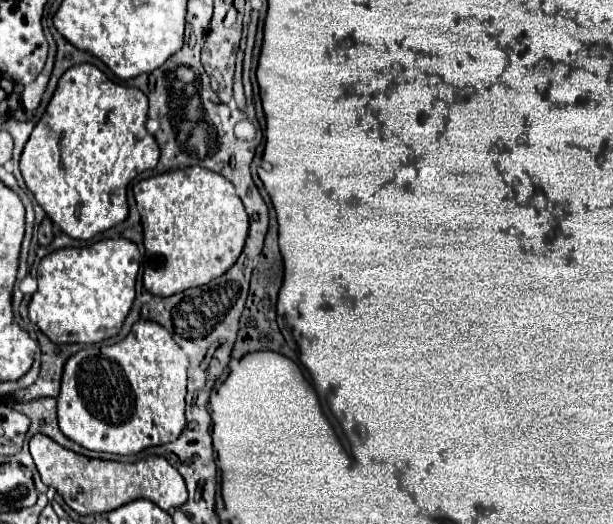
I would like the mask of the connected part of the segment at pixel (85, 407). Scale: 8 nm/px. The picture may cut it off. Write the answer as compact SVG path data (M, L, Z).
M151 320L133 324L129 336L113 346L87 346L73 354L63 370L61 394L57 398L57 416L61 432L79 446L93 452L137 454L149 446L175 442L185 428L185 392L187 392L187 356L171 334Z

